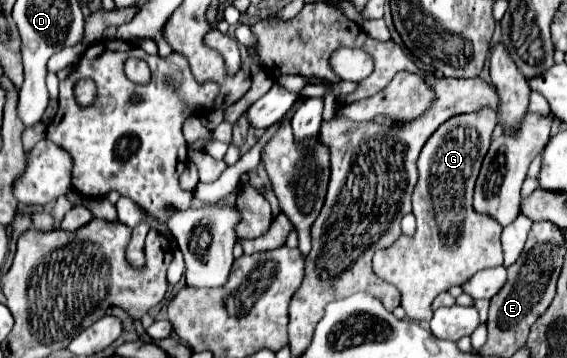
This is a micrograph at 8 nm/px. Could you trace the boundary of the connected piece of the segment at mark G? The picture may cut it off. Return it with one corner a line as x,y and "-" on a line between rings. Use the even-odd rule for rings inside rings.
483,108
475,114
449,118
435,130
417,160
419,182
413,192
413,214
417,218
415,234
399,236
393,246
373,256
375,274
399,288
403,298
401,306
409,318
431,320
431,302
437,294
451,286
461,286
479,270
503,264
499,240
501,224
473,210
473,186
495,126
497,114

